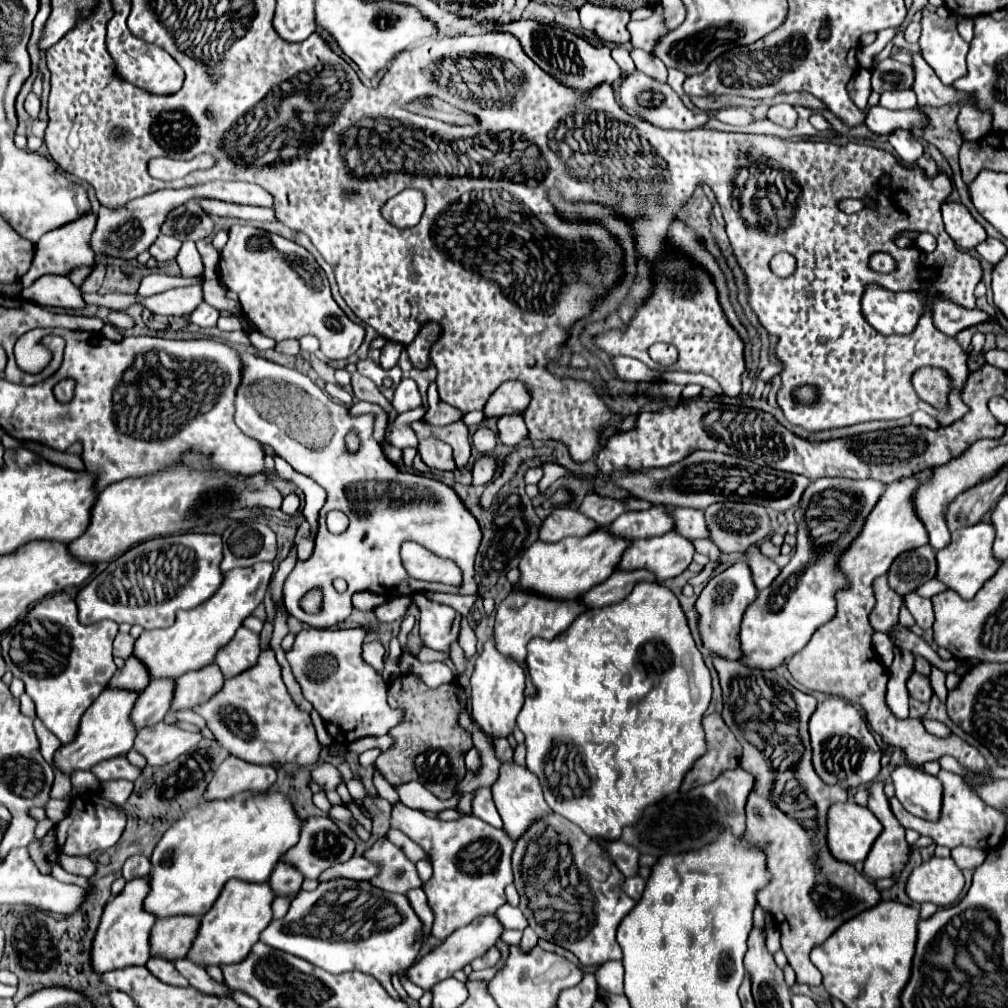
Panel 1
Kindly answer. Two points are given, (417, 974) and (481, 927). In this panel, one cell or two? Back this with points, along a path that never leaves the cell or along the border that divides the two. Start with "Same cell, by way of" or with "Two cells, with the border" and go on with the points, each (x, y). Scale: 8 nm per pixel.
Same cell, by way of (415, 970), (456, 959)

